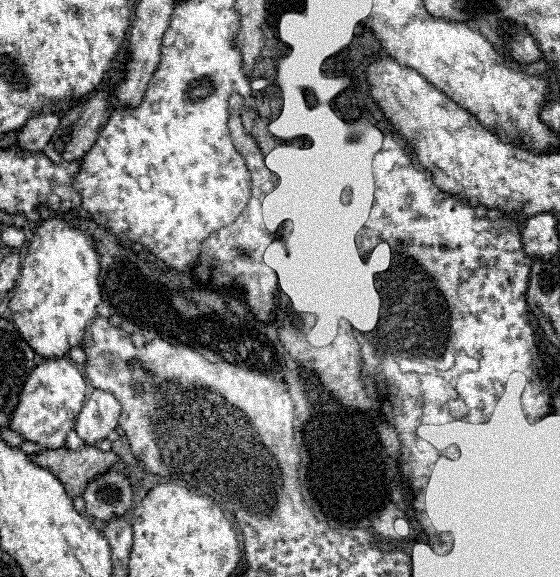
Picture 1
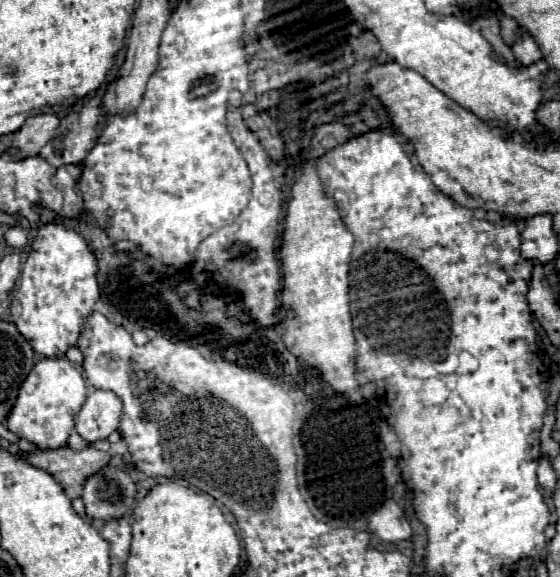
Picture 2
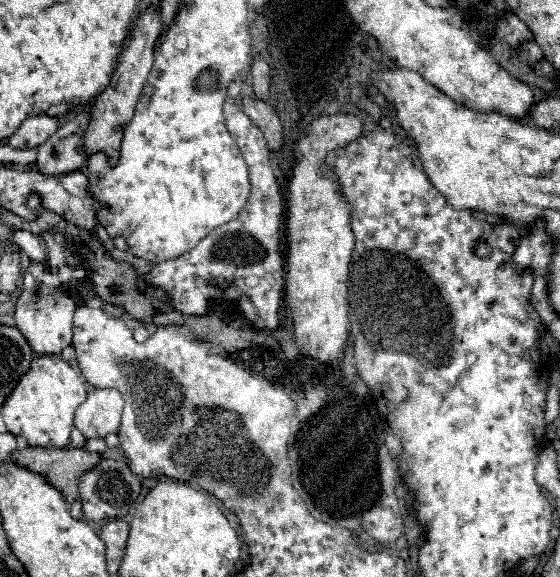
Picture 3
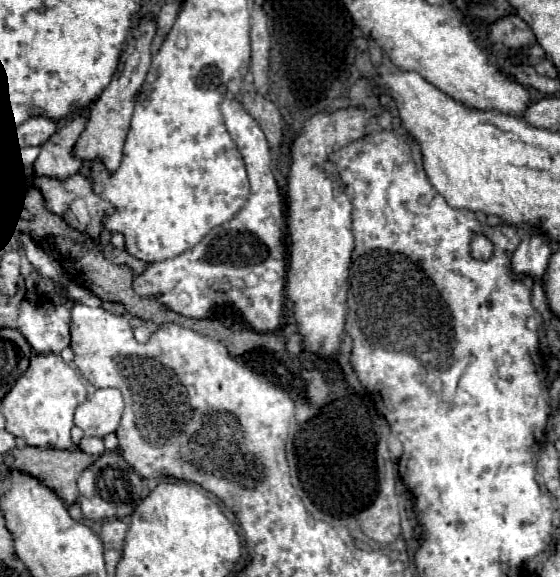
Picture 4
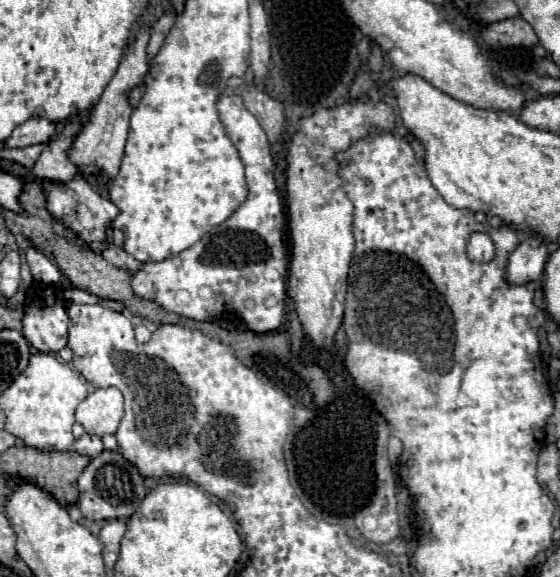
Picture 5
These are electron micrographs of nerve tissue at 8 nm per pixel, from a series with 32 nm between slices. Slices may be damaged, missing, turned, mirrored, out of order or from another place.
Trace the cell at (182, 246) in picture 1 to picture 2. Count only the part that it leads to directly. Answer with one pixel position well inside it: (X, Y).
(171, 166)

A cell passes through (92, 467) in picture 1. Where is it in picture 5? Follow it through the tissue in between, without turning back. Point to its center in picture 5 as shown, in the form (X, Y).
(57, 472)

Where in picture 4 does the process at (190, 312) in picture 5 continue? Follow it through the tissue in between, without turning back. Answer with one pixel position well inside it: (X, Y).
(242, 263)

